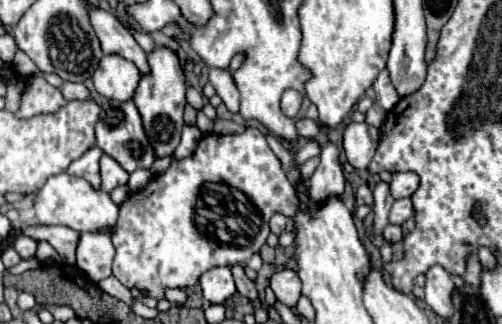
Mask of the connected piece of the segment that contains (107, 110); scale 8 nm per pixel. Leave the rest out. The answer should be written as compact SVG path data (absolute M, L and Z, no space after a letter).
M101 100L101 114L95 124L95 142L107 156L117 160L117 164L129 174L137 168L149 170L151 164L155 162L155 156L151 154L151 146L147 146L147 136L143 134L139 110L135 110L133 102Z

